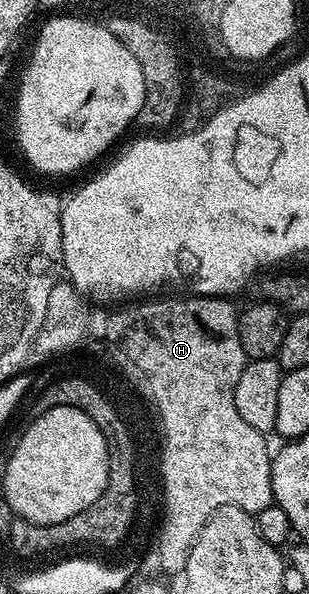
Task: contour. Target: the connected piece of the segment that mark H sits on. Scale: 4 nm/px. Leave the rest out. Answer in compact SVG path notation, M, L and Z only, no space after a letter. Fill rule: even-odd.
M183 295L177 301L144 301L141 305L125 304L124 311L109 314L109 332L108 337L113 337L117 344L118 351L122 351L123 357L131 364L137 377L142 378L138 389L144 389L156 405L160 405L160 413L164 413L164 425L168 425L168 461L164 461L164 473L168 473L168 513L162 519L168 525L168 566L167 567L186 567L188 552L192 550L192 545L196 537L202 531L202 527L217 513L223 505L237 505L242 511L253 515L260 513L273 504L272 496L272 457L265 434L254 431L242 415L238 415L238 407L234 407L234 387L238 387L238 375L242 375L246 364L242 339L238 335L238 309L235 309L233 303L227 297L201 297L199 295Z

